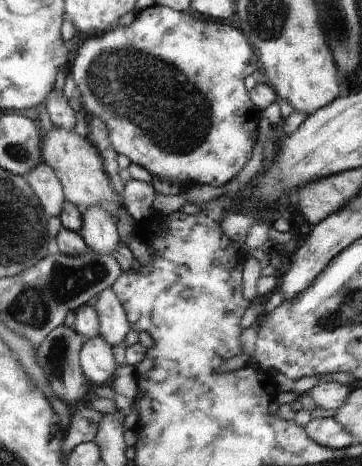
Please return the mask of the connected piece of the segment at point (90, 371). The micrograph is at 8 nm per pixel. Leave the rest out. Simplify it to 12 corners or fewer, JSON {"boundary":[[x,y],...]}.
{"boundary":[[100,334],[83,341],[79,361],[94,386],[112,382],[117,365]]}

